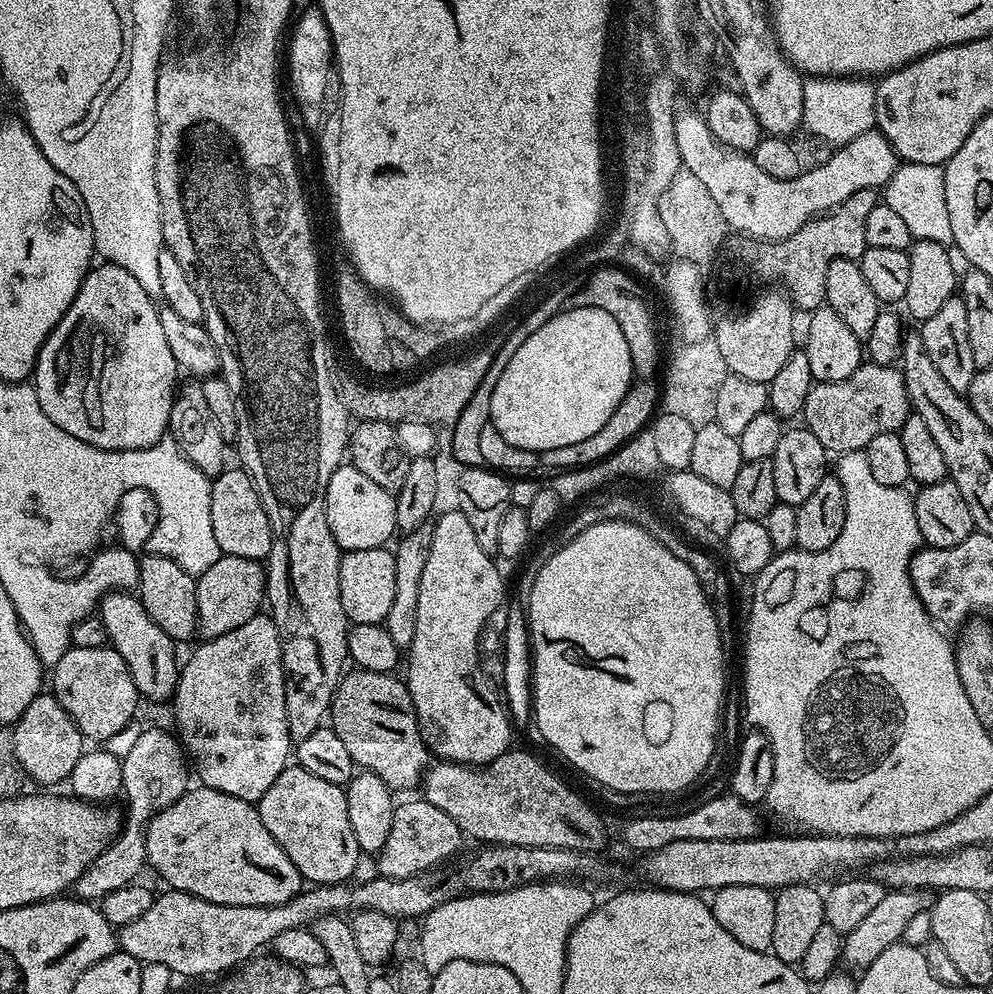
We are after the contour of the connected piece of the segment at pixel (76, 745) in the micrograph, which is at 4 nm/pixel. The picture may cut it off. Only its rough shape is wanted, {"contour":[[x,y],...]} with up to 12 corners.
{"contour":[[52,694],[14,725],[12,754],[36,784],[63,785],[86,737]]}

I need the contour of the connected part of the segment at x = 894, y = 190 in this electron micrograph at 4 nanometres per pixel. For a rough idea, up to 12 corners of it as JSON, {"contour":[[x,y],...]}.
{"contour":[[901,163],[882,200],[916,240],[952,244],[944,170]]}

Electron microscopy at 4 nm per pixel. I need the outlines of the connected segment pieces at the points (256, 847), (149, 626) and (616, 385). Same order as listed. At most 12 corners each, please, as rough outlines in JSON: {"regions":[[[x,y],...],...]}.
{"regions":[[[203,786],[153,817],[169,889],[274,906],[302,877],[259,807]],[[107,592],[98,617],[137,693],[164,700],[177,645],[139,595]],[[601,308],[530,334],[492,400],[532,452],[586,442],[632,386]]]}

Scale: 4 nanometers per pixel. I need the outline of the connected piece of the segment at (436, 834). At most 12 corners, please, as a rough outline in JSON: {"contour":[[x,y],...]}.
{"contour":[[423,798],[396,804],[375,871],[428,874],[462,833]]}

